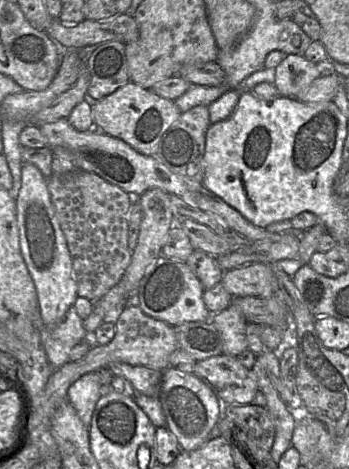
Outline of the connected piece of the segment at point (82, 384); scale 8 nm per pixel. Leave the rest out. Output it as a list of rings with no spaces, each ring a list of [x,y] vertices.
[[[96,372],[81,376],[70,385],[67,392],[68,401],[83,424],[89,428],[96,403],[102,396],[101,384]]]

